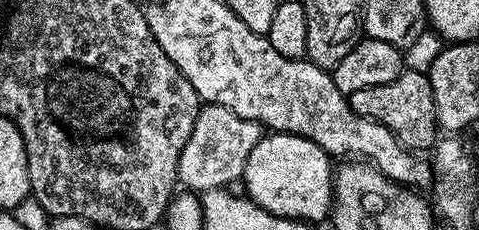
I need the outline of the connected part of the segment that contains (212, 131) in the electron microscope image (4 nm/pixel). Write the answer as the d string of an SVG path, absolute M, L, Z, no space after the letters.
M204 104L200 108L197 119L193 123L193 131L189 135L189 143L181 151L179 160L179 181L188 190L198 191L200 194L211 189L231 187L243 176L246 160L253 152L253 147L265 136L263 126L255 121L246 121L233 111L220 105Z

